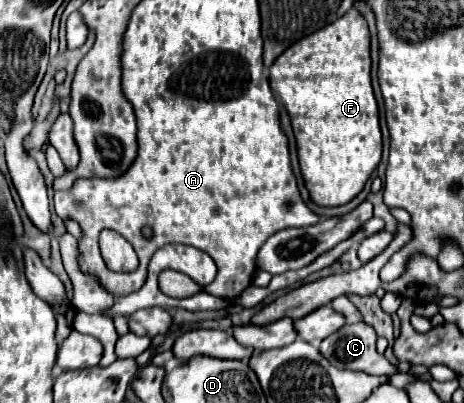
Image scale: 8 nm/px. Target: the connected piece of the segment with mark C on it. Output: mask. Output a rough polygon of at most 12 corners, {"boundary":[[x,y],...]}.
{"boundary":[[346,323],[320,343],[340,369],[368,375],[396,373],[376,351],[376,331]]}

